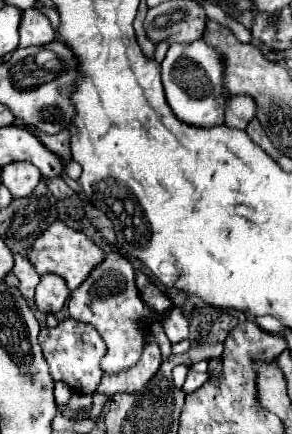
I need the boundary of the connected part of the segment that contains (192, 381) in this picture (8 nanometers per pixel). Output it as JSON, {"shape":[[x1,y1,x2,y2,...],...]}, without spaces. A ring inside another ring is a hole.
{"shape":[[189,369,189,373,187,373,187,381,185,381,185,385,183,385,183,393,187,393,187,395,193,393,193,391,199,389,207,379,209,379,207,373,195,373,195,371]]}

